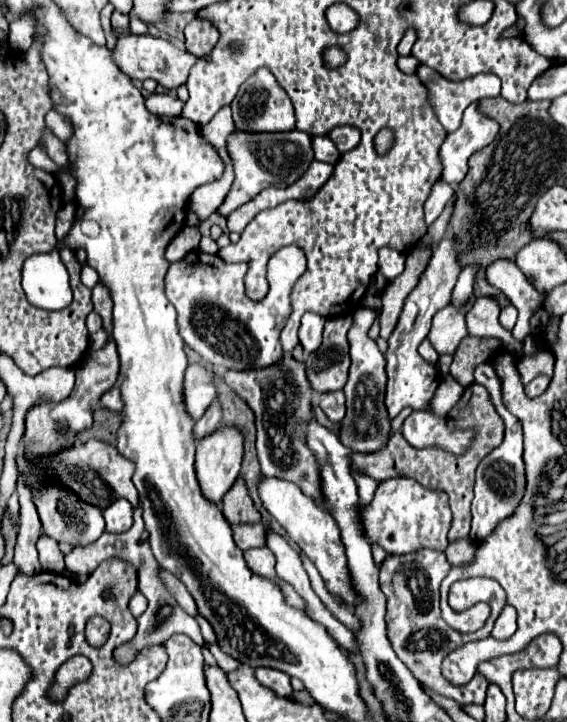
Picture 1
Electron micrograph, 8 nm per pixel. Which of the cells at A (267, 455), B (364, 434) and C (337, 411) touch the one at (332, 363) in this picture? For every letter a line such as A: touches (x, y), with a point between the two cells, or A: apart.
A: touches (307, 378)
B: touches (348, 352)
C: touches (329, 391)

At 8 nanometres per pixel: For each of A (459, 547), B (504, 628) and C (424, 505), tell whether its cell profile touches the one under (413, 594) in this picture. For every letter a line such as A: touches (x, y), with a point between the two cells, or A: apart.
A: touches (447, 558)
B: touches (495, 619)
C: touches (417, 549)

